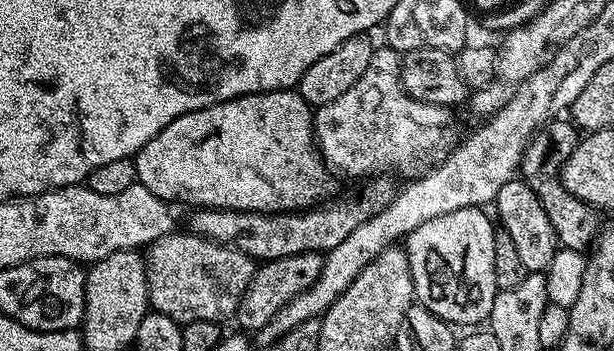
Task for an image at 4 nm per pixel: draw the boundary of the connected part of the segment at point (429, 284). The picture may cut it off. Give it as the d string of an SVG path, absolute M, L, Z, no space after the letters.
M469 207L456 209L454 212L446 213L441 217L434 217L431 221L422 223L414 231L410 232L403 243L403 249L409 258L409 268L411 269L411 277L413 278L413 293L416 302L428 309L431 313L438 315L440 319L450 325L458 325L457 323L473 323L469 325L484 324L488 320L491 313L491 305L497 296L498 290L495 285L495 223L492 218L489 220L483 212L485 211L481 207Z

